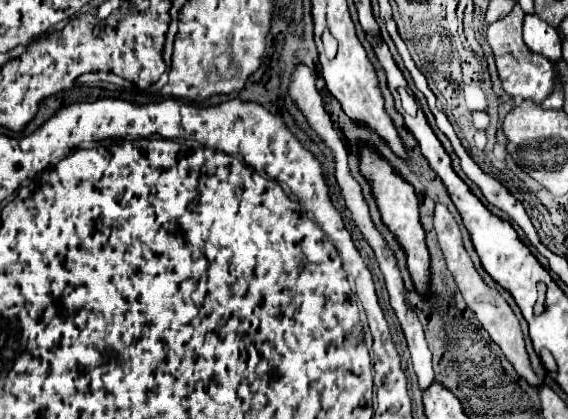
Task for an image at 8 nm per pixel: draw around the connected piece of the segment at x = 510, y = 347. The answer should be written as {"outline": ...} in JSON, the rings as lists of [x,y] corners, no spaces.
{"outline":[[[436,204],[436,212],[434,212],[434,228],[436,228],[436,234],[438,234],[438,242],[440,242],[440,248],[444,252],[444,258],[446,258],[446,264],[448,264],[448,270],[454,274],[454,280],[468,304],[468,308],[472,308],[476,312],[476,318],[480,320],[480,324],[484,326],[484,330],[492,336],[492,340],[502,348],[504,356],[508,358],[508,362],[514,366],[514,370],[532,386],[532,388],[540,388],[542,378],[536,376],[536,372],[532,370],[530,366],[530,360],[528,360],[528,352],[526,352],[526,344],[524,344],[524,334],[522,334],[522,328],[520,328],[520,322],[518,318],[514,316],[512,308],[508,306],[508,302],[494,290],[490,288],[482,276],[476,272],[464,244],[462,244],[462,234],[460,234],[460,228],[454,220],[454,216],[450,214],[450,210],[444,206],[444,204]]]}

